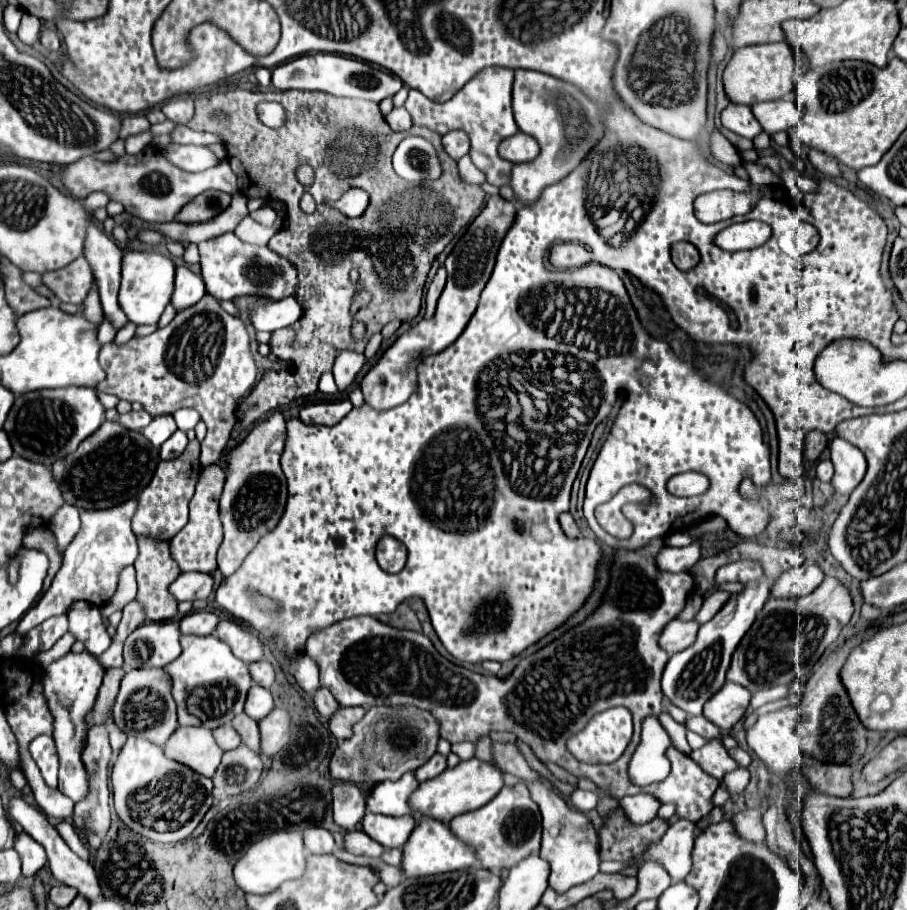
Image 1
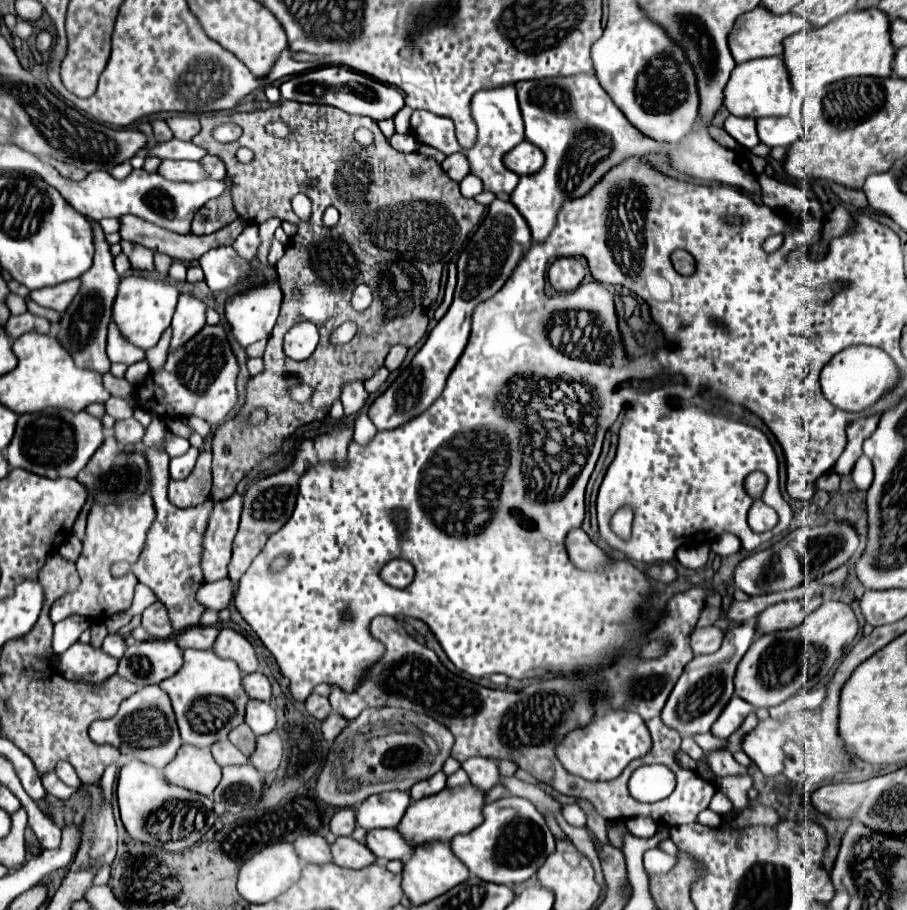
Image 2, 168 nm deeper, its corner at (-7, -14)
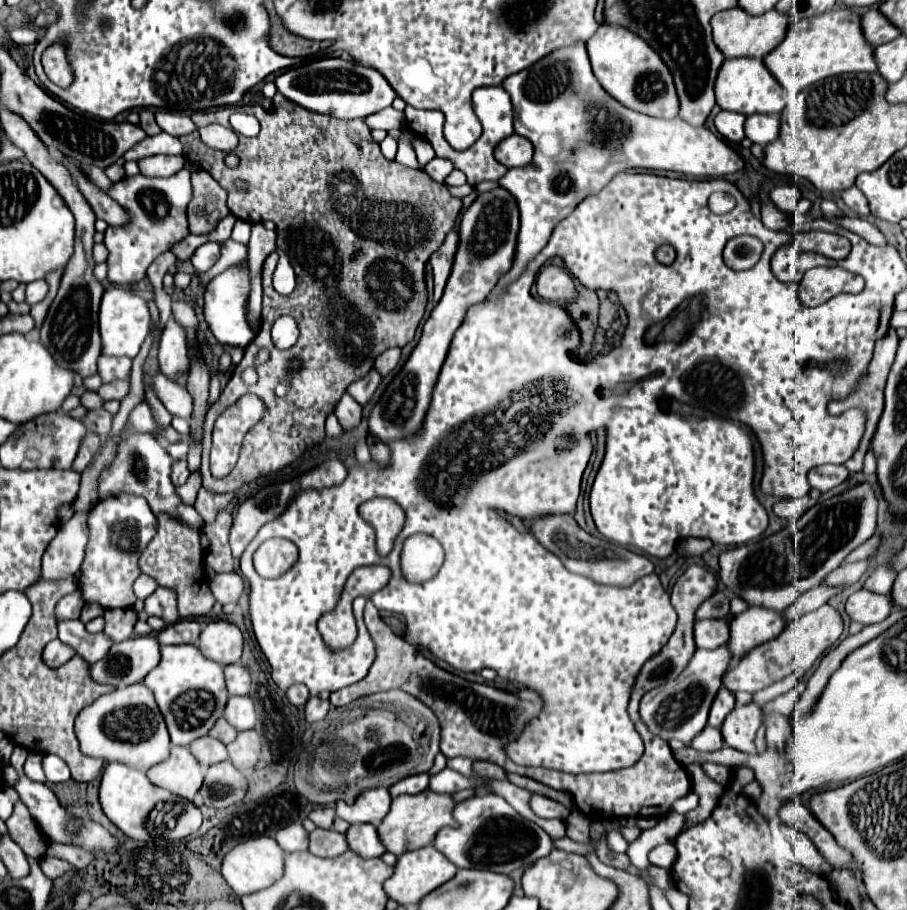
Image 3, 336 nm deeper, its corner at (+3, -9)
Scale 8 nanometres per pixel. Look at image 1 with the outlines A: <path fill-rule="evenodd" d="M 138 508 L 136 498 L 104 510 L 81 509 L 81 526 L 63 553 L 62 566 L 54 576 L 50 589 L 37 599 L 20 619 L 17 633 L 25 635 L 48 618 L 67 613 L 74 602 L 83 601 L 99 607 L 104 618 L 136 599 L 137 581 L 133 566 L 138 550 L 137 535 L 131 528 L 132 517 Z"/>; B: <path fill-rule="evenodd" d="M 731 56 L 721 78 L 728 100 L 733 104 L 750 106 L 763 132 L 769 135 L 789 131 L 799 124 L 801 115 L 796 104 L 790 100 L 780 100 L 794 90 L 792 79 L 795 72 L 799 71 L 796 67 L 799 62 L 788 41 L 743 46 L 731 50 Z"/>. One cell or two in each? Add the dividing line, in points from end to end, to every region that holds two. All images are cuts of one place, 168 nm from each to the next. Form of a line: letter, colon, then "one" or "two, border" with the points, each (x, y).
A: two, border (132, 565), (127, 565), (121, 571), (115, 592), (99, 607)
B: two, border (779, 100), (755, 101), (750, 106)

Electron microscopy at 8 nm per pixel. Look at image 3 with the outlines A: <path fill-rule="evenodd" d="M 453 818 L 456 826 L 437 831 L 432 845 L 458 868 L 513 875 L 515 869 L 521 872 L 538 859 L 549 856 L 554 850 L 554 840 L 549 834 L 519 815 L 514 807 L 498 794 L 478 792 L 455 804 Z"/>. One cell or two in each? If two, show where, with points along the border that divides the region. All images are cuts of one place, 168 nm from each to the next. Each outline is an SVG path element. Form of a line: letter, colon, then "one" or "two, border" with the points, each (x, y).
A: one

